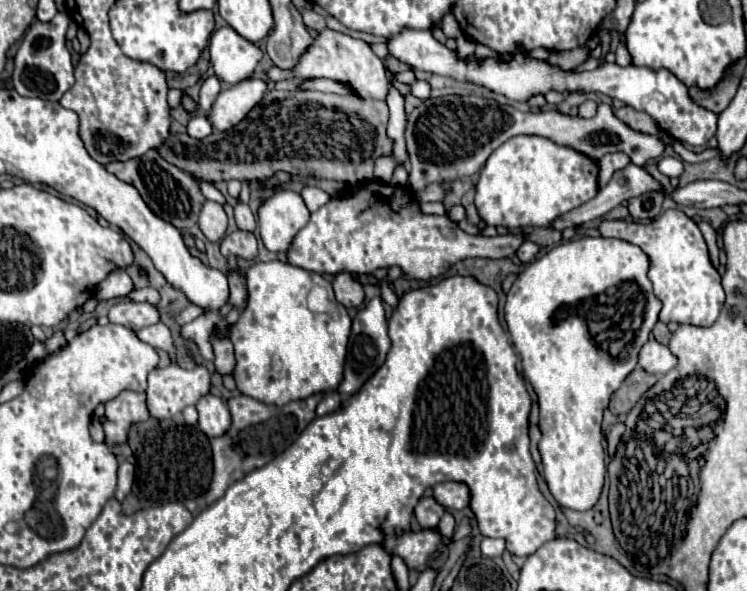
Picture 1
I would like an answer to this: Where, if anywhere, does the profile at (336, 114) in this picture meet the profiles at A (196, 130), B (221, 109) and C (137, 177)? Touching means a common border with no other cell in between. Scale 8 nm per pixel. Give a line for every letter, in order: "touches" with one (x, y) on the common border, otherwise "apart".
A: touches (199, 138)
B: touches (243, 119)
C: touches (175, 165)

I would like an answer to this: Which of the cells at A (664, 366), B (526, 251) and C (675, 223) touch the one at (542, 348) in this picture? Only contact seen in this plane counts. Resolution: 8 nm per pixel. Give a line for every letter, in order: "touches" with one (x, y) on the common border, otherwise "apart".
A: touches (640, 350)
B: touches (533, 259)
C: touches (648, 268)

